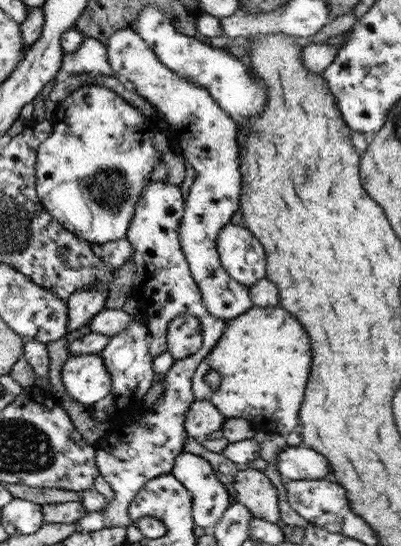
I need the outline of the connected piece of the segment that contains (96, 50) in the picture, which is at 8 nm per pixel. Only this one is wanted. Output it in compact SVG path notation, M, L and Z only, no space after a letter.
M86 37L76 53L64 54L58 75L65 77L64 74L72 76L72 74L80 73L102 73L117 76L108 65L107 47L98 39Z

